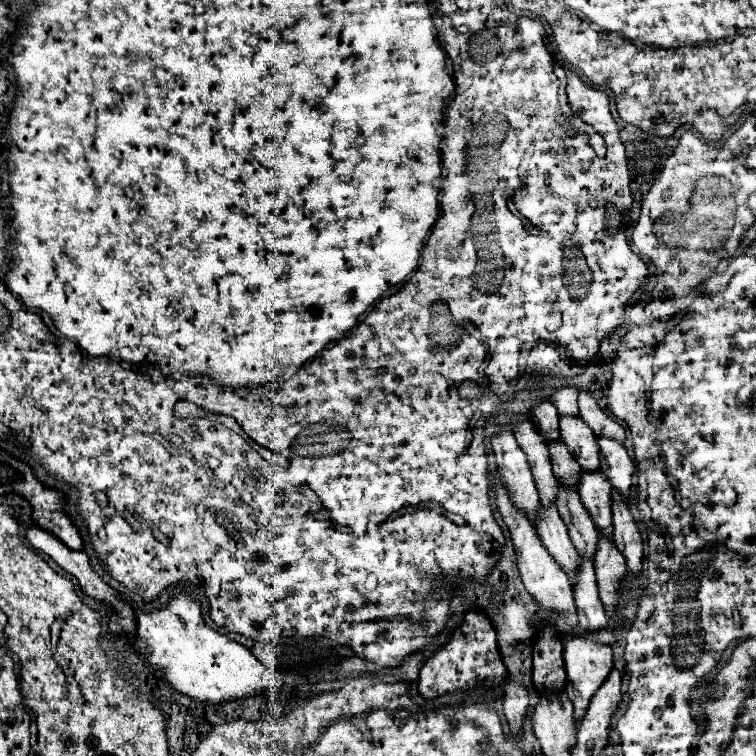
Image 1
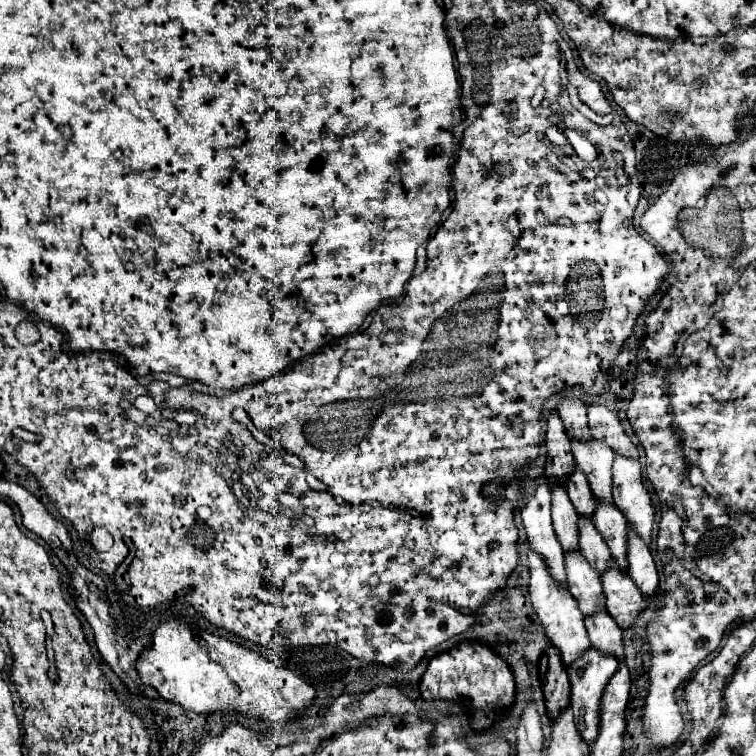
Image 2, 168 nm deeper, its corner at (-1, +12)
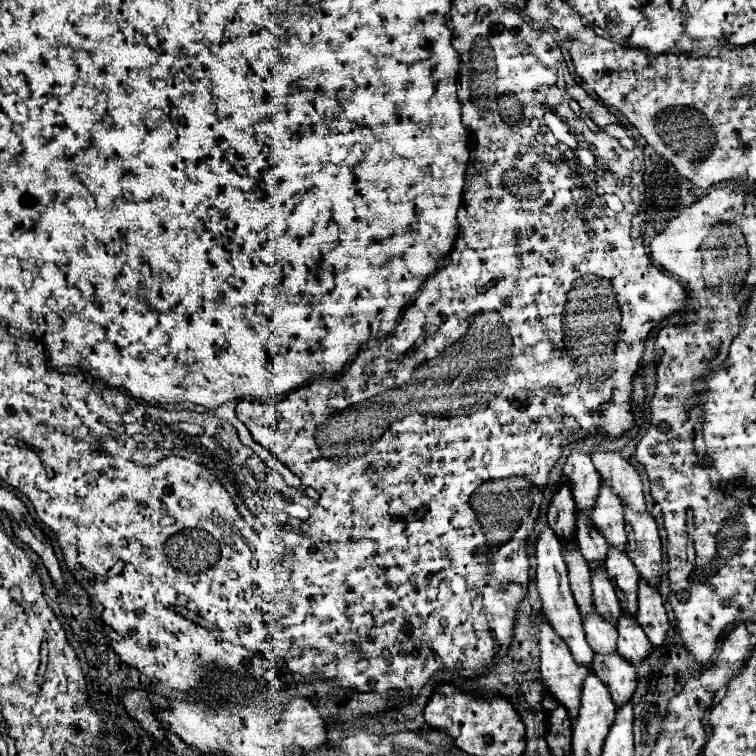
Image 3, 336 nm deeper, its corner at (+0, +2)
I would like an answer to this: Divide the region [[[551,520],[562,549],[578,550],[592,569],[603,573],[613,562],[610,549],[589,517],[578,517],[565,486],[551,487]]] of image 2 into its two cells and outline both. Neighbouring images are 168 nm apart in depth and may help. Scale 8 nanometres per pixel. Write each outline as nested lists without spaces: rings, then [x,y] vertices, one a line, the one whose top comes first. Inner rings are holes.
[[[565,486],[551,487],[551,520],[562,549],[579,549],[579,517]]]
[[[579,517],[579,552],[592,569],[603,573],[613,562],[610,549],[589,517]]]

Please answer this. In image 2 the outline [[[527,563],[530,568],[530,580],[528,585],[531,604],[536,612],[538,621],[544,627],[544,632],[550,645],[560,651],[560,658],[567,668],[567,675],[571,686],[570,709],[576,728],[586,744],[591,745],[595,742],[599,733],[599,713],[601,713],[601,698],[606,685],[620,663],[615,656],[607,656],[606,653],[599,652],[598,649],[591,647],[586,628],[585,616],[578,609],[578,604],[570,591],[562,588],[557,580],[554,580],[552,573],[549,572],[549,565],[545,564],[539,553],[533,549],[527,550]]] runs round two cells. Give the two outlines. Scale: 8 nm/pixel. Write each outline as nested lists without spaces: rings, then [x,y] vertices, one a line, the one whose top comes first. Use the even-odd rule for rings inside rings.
[[[533,549],[527,550],[527,563],[530,568],[528,591],[536,617],[544,627],[550,645],[560,651],[564,667],[570,668],[571,664],[591,647],[585,628],[585,616],[578,609],[576,599],[571,596],[570,591],[562,588],[561,584],[554,580],[552,573],[549,572],[549,565],[545,564],[539,553],[533,552]]]
[[[590,647],[567,668],[567,675],[571,686],[570,709],[573,713],[573,719],[576,728],[586,744],[591,745],[595,742],[599,733],[599,713],[601,713],[601,698],[603,696],[606,685],[610,683],[610,679],[620,663],[615,656],[607,656],[606,653],[599,652],[598,649]]]

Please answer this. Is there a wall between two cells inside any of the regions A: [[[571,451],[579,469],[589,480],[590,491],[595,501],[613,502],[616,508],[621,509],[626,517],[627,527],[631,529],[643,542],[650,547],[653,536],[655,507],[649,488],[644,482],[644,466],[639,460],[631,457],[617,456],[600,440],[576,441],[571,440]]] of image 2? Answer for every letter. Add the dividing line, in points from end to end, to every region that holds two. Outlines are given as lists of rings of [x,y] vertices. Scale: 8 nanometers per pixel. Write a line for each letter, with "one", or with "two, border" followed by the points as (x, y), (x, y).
A: two, border (615, 455), (610, 469), (612, 475), (610, 489), (612, 501)

